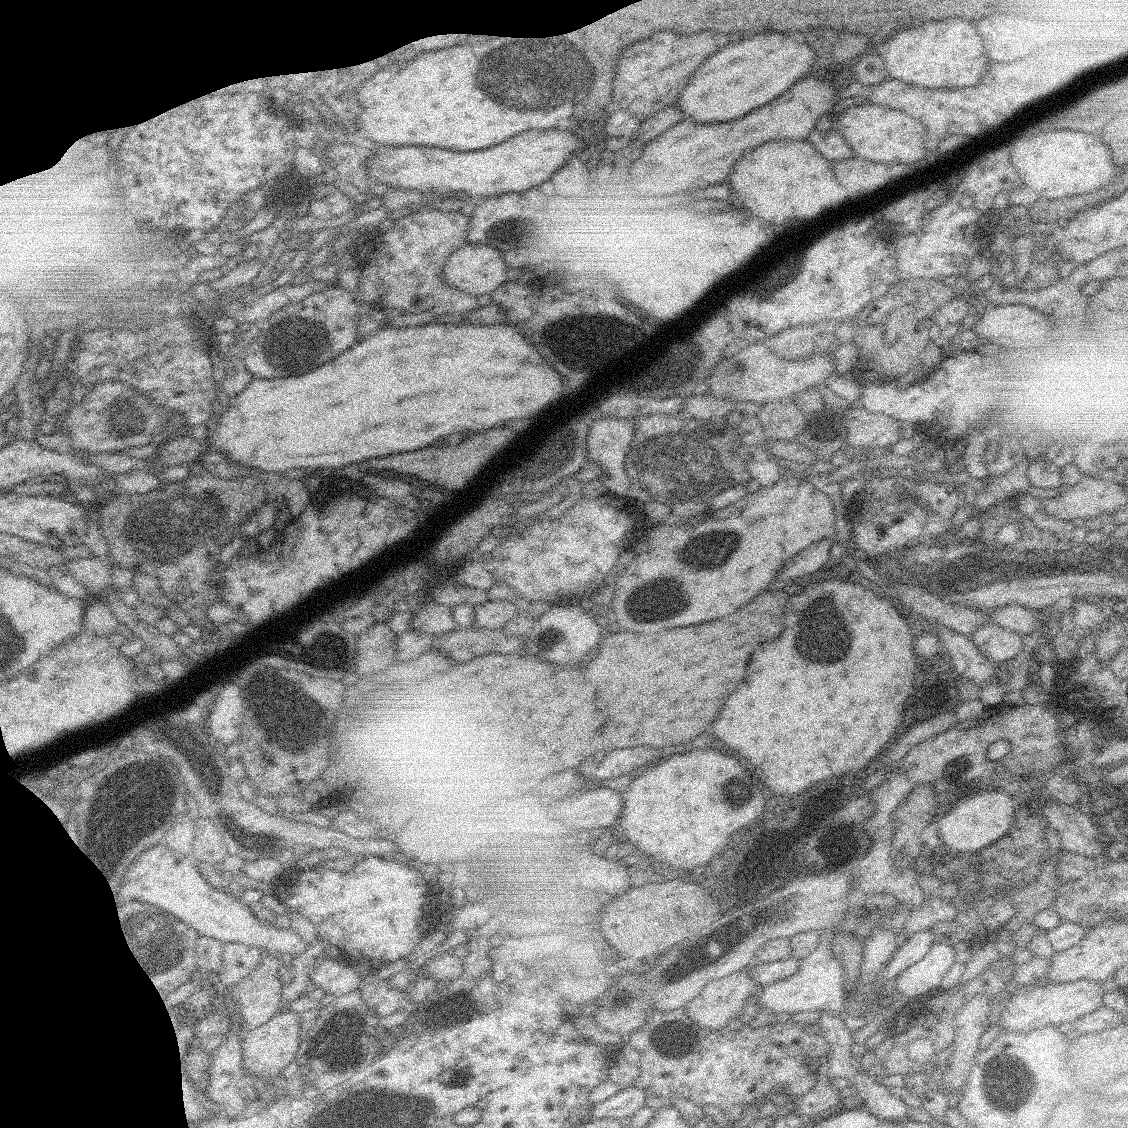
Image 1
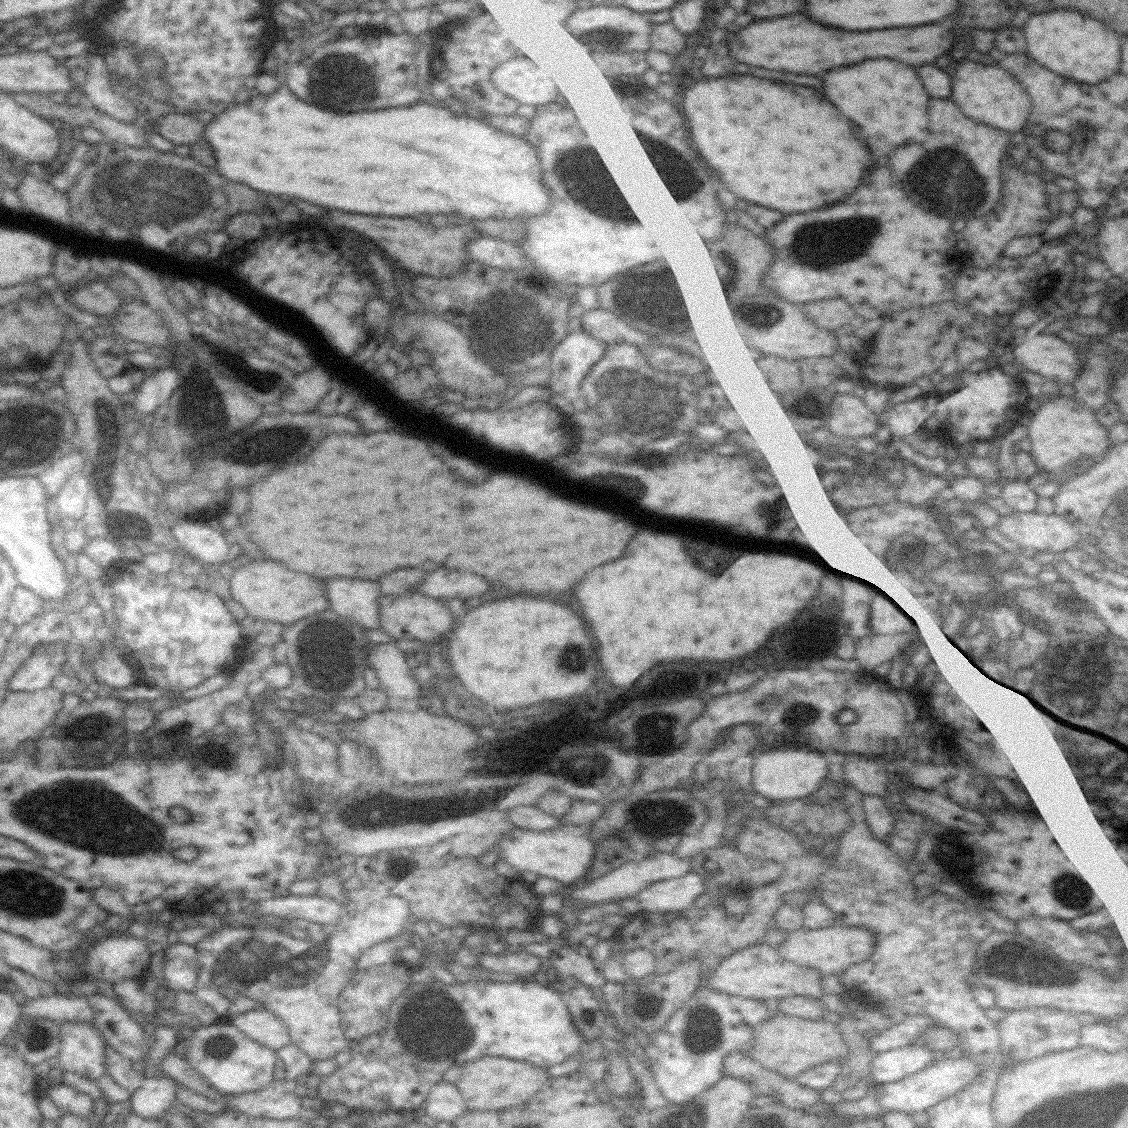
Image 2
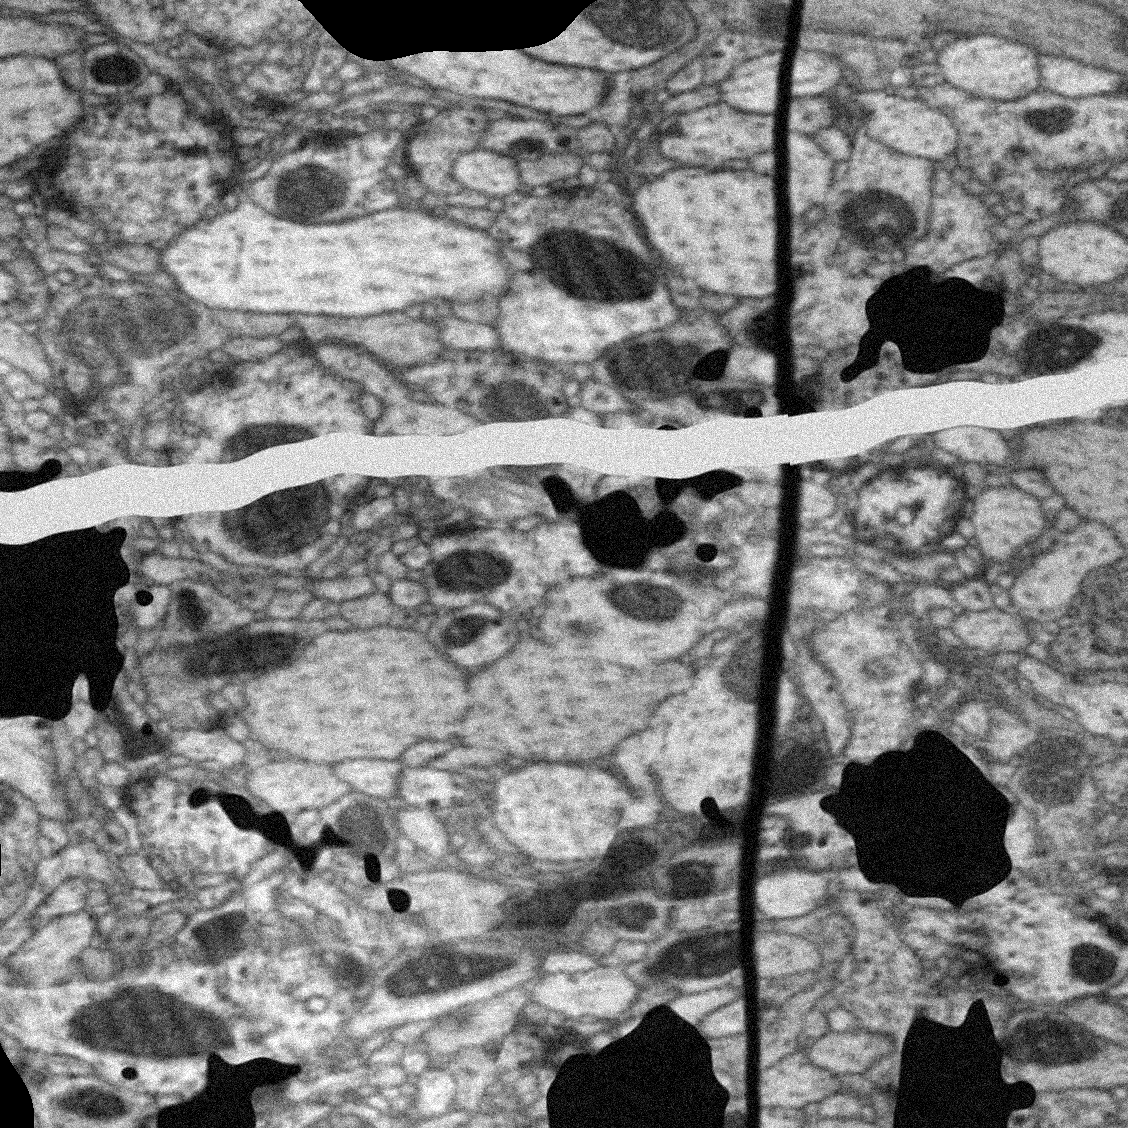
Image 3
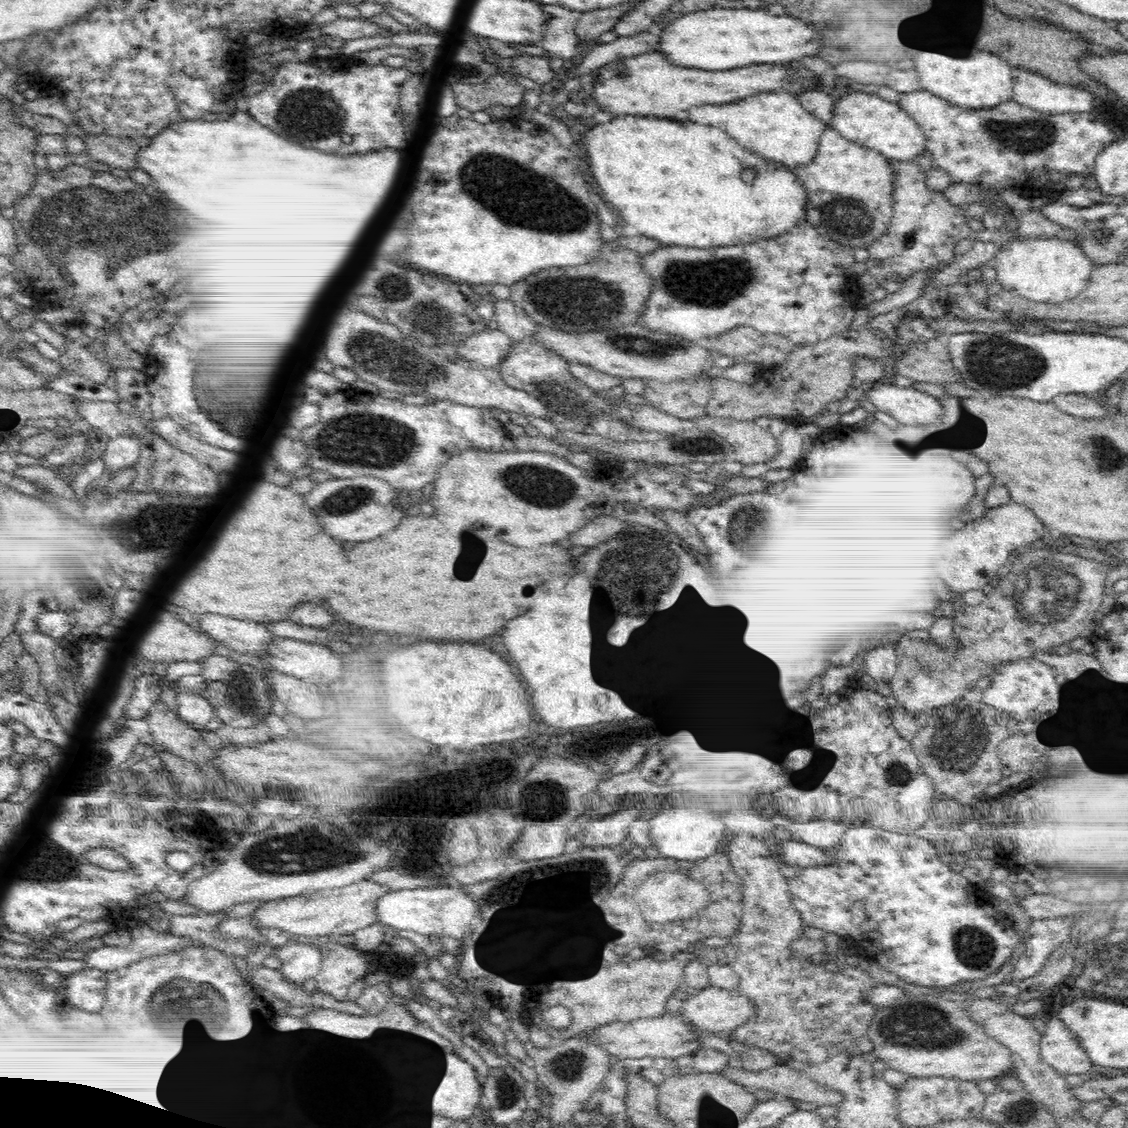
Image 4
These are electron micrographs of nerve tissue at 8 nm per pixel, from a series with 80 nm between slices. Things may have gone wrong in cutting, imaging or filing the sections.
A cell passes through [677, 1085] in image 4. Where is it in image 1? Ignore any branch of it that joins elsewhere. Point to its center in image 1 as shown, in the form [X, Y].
[1098, 1060]

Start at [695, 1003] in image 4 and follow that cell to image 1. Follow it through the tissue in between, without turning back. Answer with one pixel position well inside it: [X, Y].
[1105, 950]

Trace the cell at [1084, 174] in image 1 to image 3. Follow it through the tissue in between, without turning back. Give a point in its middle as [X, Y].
[1086, 254]

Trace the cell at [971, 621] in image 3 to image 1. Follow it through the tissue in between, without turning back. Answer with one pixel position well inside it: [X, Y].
[1092, 497]

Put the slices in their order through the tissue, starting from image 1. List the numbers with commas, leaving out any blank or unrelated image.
1, 2, 3, 4

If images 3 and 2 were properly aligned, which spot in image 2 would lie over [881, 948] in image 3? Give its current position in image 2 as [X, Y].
[861, 846]

